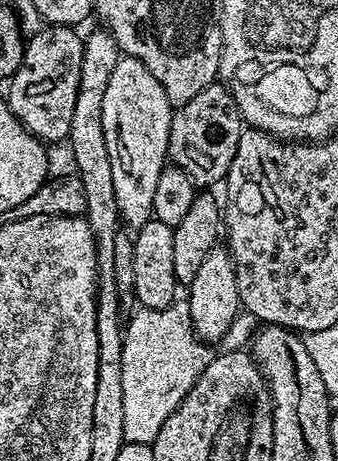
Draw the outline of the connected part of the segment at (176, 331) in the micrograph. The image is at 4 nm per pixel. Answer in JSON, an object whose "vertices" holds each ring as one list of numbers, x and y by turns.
{"vertices":[[177,301,166,305,166,309,140,307,132,320,127,320,124,328,124,348,122,349,122,401,124,403,124,438,129,443,151,445,158,437,158,429,178,409,178,405,190,393,196,378,206,369,214,357,214,351,203,339,199,339,190,321,187,302]]}

